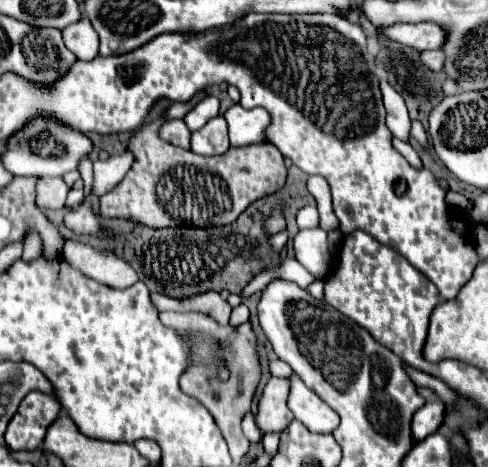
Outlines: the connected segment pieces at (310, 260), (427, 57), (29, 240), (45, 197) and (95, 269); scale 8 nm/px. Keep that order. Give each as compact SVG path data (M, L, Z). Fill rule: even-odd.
M316 226L308 230L300 230L294 238L294 252L296 260L314 276L322 276L328 270L330 252L326 232Z
M422 52L422 56L420 56L420 60L422 60L422 64L426 66L426 68L430 68L430 70L434 70L434 72L442 72L444 70L444 60L446 60L446 56L444 56L444 52Z
M28 230L24 236L24 260L32 260L34 256L38 256L38 252L42 250L42 238L36 230Z
M40 178L38 180L38 206L42 210L60 210L66 204L70 188L62 178Z
M66 240L62 254L74 268L80 268L80 272L102 282L104 286L124 290L139 281L132 266L118 258L112 250L92 248L84 242Z

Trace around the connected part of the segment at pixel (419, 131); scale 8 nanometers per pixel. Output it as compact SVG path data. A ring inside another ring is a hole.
M414 120L412 122L412 130L410 130L410 134L422 144L422 148L424 150L428 150L428 134L426 134L426 130L424 130L424 126L418 122L418 120Z

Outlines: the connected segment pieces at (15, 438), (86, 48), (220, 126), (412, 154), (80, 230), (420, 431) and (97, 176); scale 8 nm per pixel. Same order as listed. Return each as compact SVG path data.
M30 392L22 402L18 412L8 424L6 430L6 444L12 450L36 450L44 436L48 426L56 420L60 414L60 402L54 394L44 392Z
M80 20L76 24L70 24L62 30L64 44L72 54L76 54L78 60L92 60L98 56L98 36L92 24L88 20Z
M216 116L206 126L192 132L192 152L196 154L214 156L214 154L224 154L228 148L230 148L228 124L224 116Z
M392 138L392 144L394 144L394 148L414 166L414 168L420 168L422 166L422 162L420 162L420 158L418 158L418 154L416 154L416 150L408 144L408 142L404 142L404 140L398 140L398 138Z
M82 202L76 210L68 212L66 218L64 218L64 222L76 234L92 234L92 236L100 236L102 234L100 222L94 216L94 212L92 212L92 208L90 208L88 202Z
M434 400L424 404L412 418L412 432L414 432L414 440L424 440L426 436L430 436L432 432L436 432L442 422L444 422L444 402L442 400Z
M110 154L106 160L96 160L94 162L94 184L92 184L92 194L94 196L104 196L110 192L122 176L128 172L132 164L132 154Z

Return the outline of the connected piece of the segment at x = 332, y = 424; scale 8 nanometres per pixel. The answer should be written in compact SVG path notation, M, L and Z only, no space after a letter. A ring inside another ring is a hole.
M290 376L290 384L292 390L288 406L294 412L296 420L300 420L310 432L330 434L338 428L340 416L328 404L324 404L324 400L316 392L306 388L304 382L298 380L298 376Z

